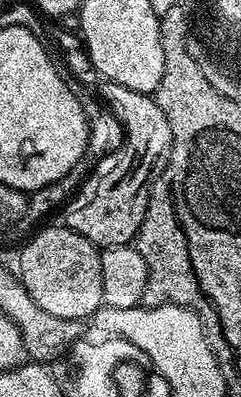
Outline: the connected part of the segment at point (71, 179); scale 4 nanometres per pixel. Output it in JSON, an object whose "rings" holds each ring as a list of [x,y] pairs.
{"rings":[[[77,86],[75,93],[80,98],[80,104],[84,106],[84,112],[88,118],[88,147],[82,153],[82,157],[78,157],[78,161],[74,164],[74,169],[70,169],[70,173],[66,173],[66,177],[58,177],[58,181],[54,181],[50,185],[42,185],[42,189],[31,192],[28,195],[28,208],[23,217],[20,218],[19,226],[35,228],[37,225],[43,224],[51,211],[59,212],[61,208],[67,204],[80,189],[81,183],[92,173],[92,168],[108,154],[109,151],[116,151],[124,144],[124,127],[120,124],[120,119],[115,113],[108,110],[107,106],[99,98],[96,99],[84,87]]]}

